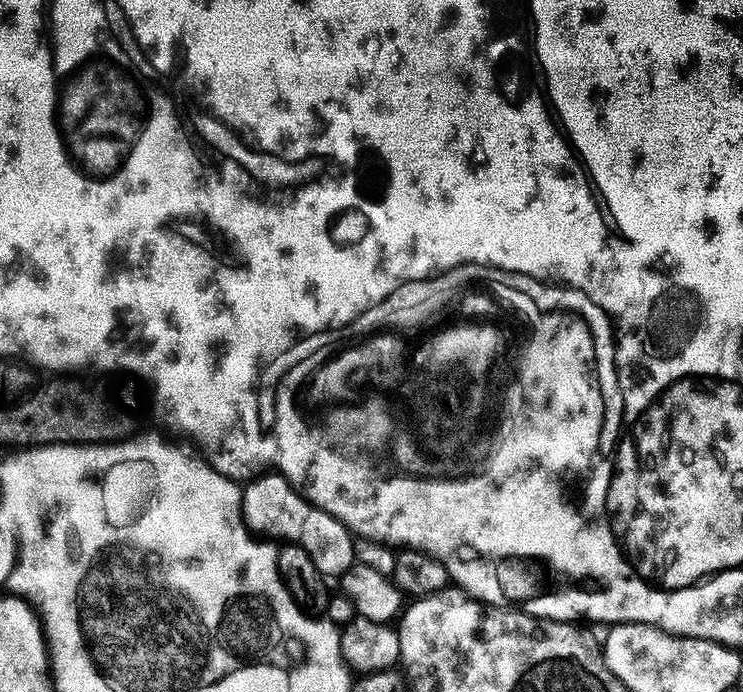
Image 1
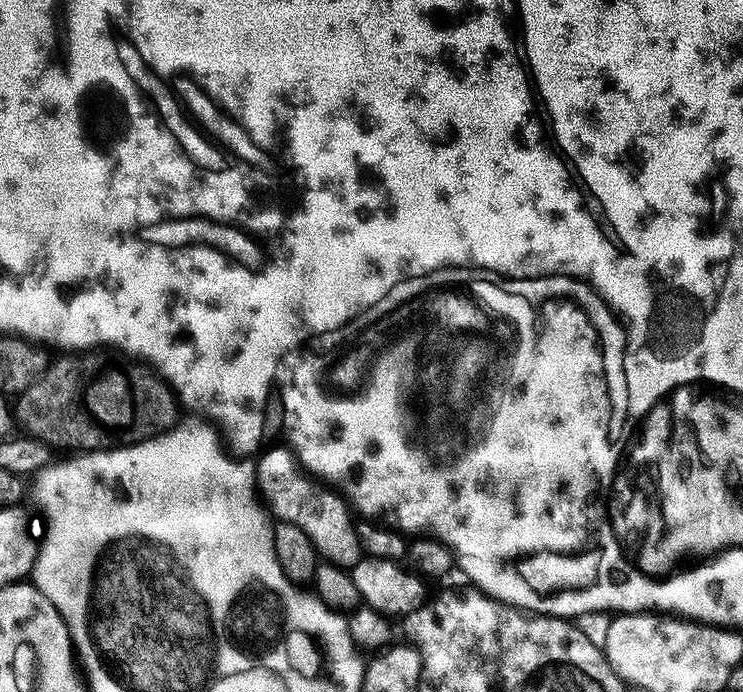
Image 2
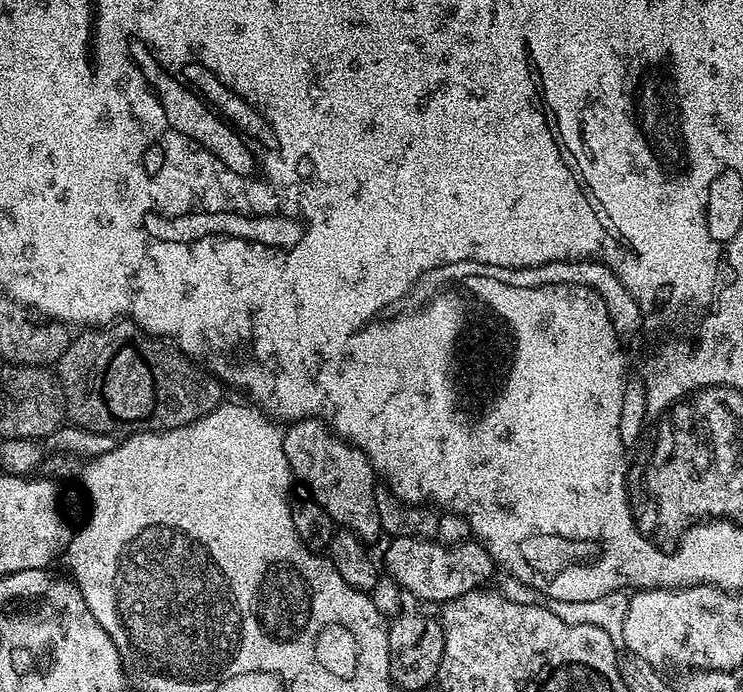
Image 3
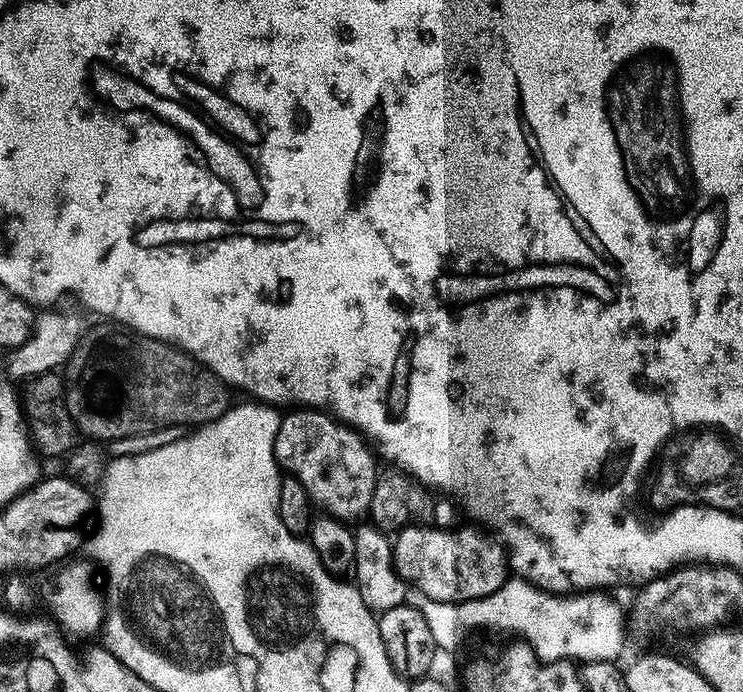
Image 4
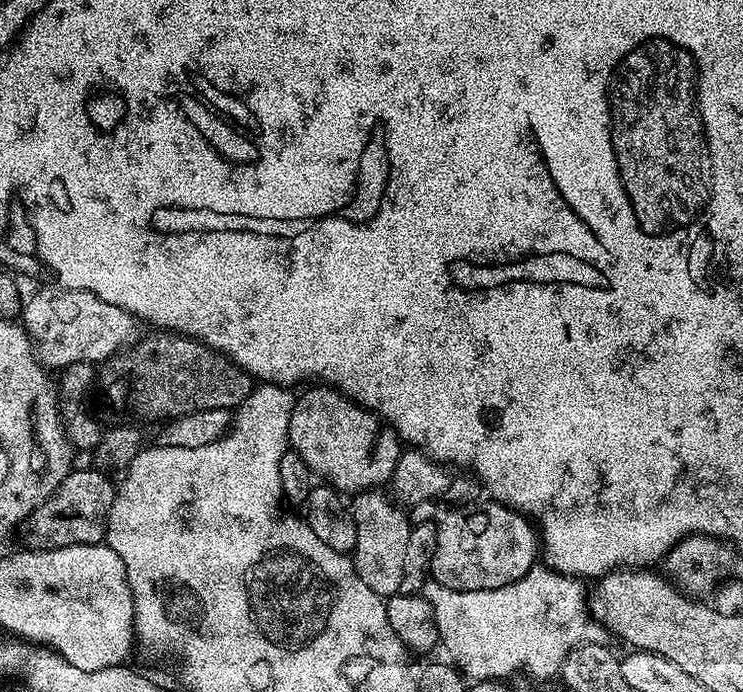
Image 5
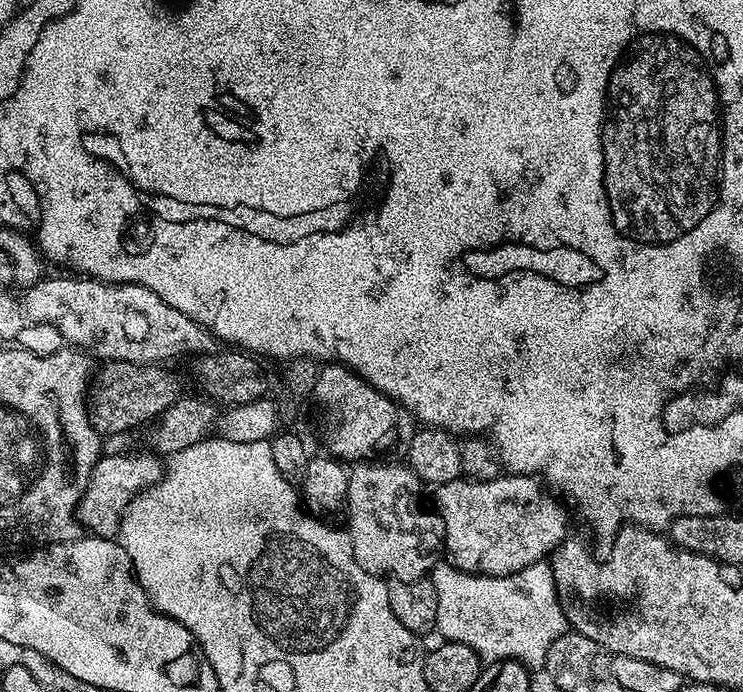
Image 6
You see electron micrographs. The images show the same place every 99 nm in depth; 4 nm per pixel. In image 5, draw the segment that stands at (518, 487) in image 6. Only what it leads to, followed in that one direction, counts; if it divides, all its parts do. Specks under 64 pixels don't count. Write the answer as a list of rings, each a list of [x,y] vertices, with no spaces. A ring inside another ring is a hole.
[[[491,498],[485,501],[485,504],[476,504],[473,508],[444,508],[436,516],[436,549],[432,552],[430,576],[450,590],[469,592],[501,588],[525,576],[537,563],[542,545],[533,521],[507,504],[501,504]]]

